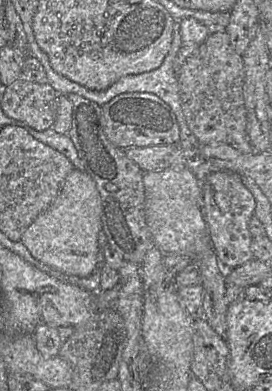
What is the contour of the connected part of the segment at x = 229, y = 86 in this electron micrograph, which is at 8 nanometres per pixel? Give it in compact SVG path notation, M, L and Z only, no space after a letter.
M211 33L178 74L182 111L190 131L202 145L243 142L247 116L243 95L243 59L231 46L228 34Z

